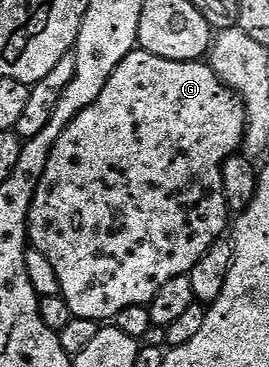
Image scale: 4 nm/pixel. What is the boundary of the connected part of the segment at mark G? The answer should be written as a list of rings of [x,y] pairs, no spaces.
[[[139,47],[133,49],[130,55],[126,55],[122,63],[118,63],[114,75],[110,75],[110,83],[102,87],[102,95],[98,95],[98,99],[94,99],[94,103],[86,107],[86,111],[77,115],[70,123],[70,127],[62,131],[58,143],[54,143],[50,159],[46,163],[46,171],[38,183],[38,191],[30,203],[28,212],[28,240],[31,248],[50,259],[50,267],[54,267],[58,274],[60,296],[66,299],[66,303],[70,303],[73,317],[101,323],[111,322],[118,315],[118,311],[126,311],[126,307],[147,307],[154,299],[154,295],[158,295],[158,290],[165,283],[170,283],[170,279],[187,277],[191,273],[194,263],[198,263],[198,259],[202,259],[208,248],[221,240],[229,228],[230,210],[222,187],[222,167],[226,159],[241,152],[246,131],[247,112],[243,102],[233,89],[220,82],[211,64],[203,60],[162,59]]]

